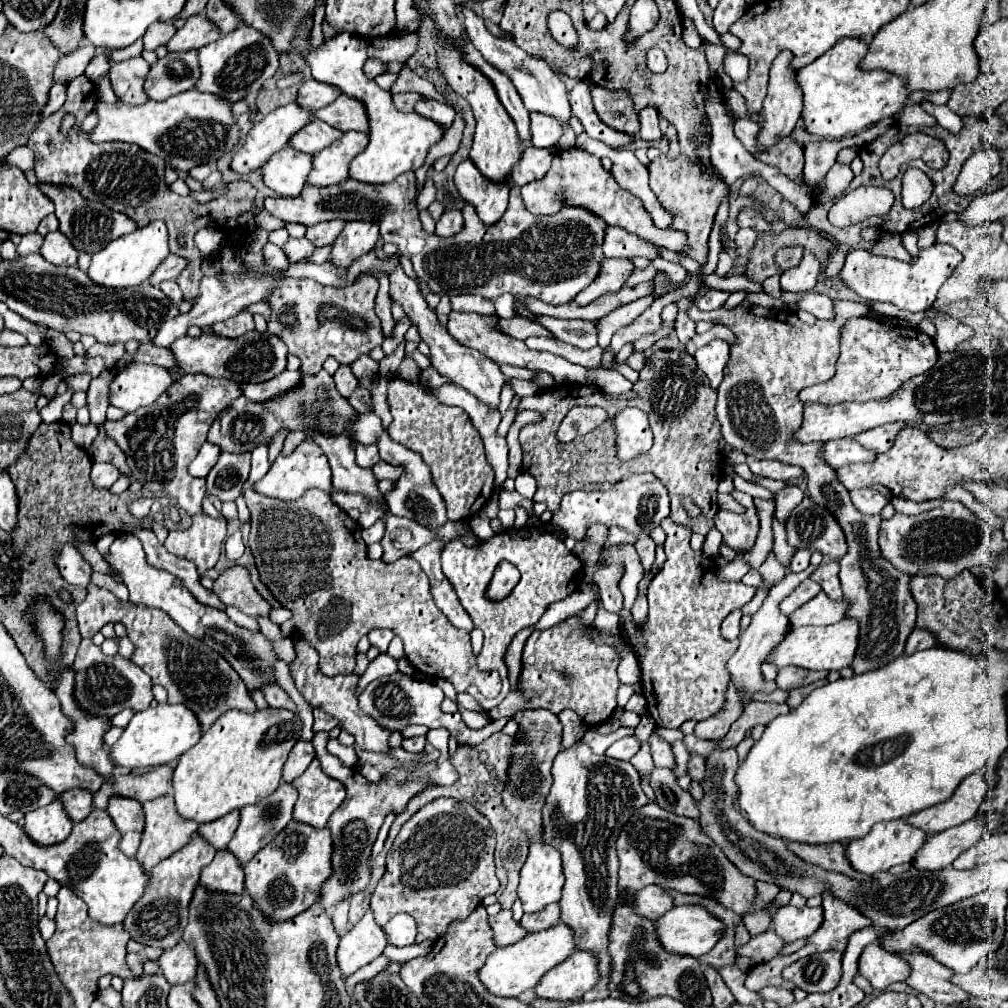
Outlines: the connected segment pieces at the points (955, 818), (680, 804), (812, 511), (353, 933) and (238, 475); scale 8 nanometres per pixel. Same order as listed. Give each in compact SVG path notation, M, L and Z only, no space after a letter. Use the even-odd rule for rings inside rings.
M975 772L959 784L955 790L955 796L951 800L941 802L937 806L931 806L927 810L921 810L913 816L909 816L909 824L915 824L917 828L923 828L927 834L937 834L941 830L959 826L973 818L987 798L987 792L991 790L991 784L985 780L983 774Z
M655 768L651 774L651 786L657 796L657 804L673 814L687 816L687 818L699 818L699 808L693 796L679 788L675 774L669 768Z
M803 498L799 506L795 506L785 520L787 544L793 548L809 548L819 550L821 554L839 560L847 552L845 536L835 524L833 516L819 508L811 498Z
M367 910L365 916L339 942L337 964L343 976L349 976L361 966L373 962L383 954L387 944L385 930L375 922L373 910Z
M223 452L207 476L207 494L217 496L221 502L237 500L243 494L243 484L249 476L249 466L251 454L235 456Z

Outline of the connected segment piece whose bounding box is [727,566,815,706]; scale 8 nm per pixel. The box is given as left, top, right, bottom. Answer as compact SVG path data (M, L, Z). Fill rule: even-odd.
M809 566L807 570L803 570L803 572L799 572L799 574L787 574L779 584L775 584L775 586L771 588L769 596L765 598L763 606L759 608L759 612L753 616L749 628L739 636L739 642L741 642L741 644L739 644L737 652L731 656L731 660L727 662L727 668L729 668L729 674L731 674L731 684L737 688L737 694L739 694L739 700L741 700L743 706L753 700L753 694L755 694L755 692L767 692L767 694L769 694L769 692L773 692L773 690L777 688L777 684L775 684L773 680L765 680L765 678L763 678L763 674L761 674L761 664L763 664L763 660L767 658L767 654L781 642L783 632L789 628L787 618L779 612L779 602L781 602L785 596L789 596L791 590L793 590L799 582L803 582L805 578L809 578L809 574L811 574L813 570L815 570L815 568Z

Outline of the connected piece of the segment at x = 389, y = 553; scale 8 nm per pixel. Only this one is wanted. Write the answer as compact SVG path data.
M387 514L385 534L381 538L383 560L395 562L403 554L411 554L411 552L419 550L423 544L427 544L433 538L435 538L435 532L423 528L415 520L395 518L395 516Z

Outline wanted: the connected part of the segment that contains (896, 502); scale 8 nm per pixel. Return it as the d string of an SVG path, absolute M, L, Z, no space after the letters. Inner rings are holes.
M894 496L890 501L896 512L904 515L916 515L924 511L929 511L940 506L944 500L935 499L928 502L913 502L905 498Z

